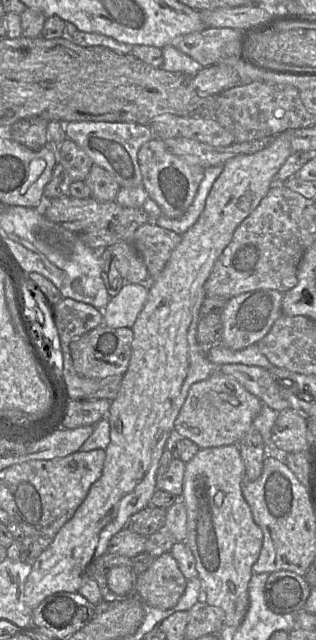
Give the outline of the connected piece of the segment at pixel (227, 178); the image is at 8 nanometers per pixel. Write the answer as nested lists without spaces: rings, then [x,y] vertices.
[[[287,130],[275,136],[264,149],[253,154],[236,156],[223,165],[220,176],[214,182],[206,199],[205,207],[196,223],[182,236],[178,246],[160,275],[148,284],[148,298],[132,326],[133,341],[128,368],[122,377],[117,397],[111,401],[108,412],[110,443],[100,478],[90,490],[73,517],[56,534],[52,543],[33,563],[32,571],[24,586],[25,603],[31,609],[37,608],[48,596],[59,592],[78,592],[91,564],[107,553],[111,538],[124,529],[131,516],[150,505],[156,491],[156,473],[168,438],[176,435],[174,422],[185,401],[192,384],[203,381],[214,374],[231,376],[250,393],[273,410],[280,412],[290,408],[289,402],[281,395],[281,385],[272,374],[259,366],[244,364],[212,363],[197,340],[197,326],[200,308],[206,298],[204,285],[209,278],[216,260],[230,243],[235,229],[258,206],[286,159],[293,153],[290,134]]]

